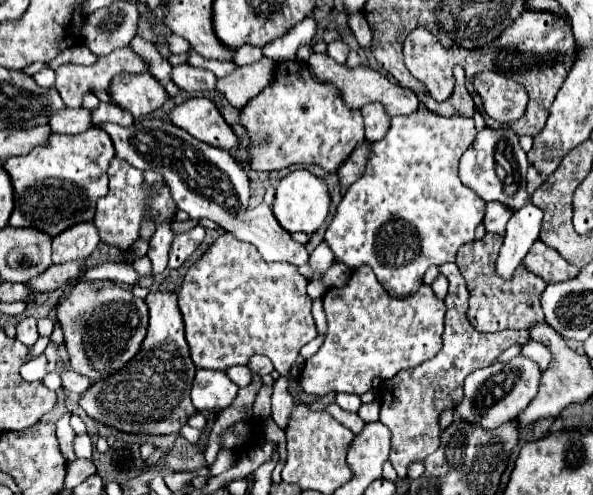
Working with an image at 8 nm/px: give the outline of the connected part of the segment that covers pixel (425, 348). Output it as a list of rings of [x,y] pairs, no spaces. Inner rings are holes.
[[[368,264],[358,266],[350,280],[340,288],[328,288],[324,294],[324,312],[328,320],[328,334],[322,348],[310,356],[304,364],[302,376],[298,382],[304,392],[324,396],[330,390],[334,392],[352,392],[364,394],[372,388],[372,378],[392,378],[400,370],[420,366],[422,362],[434,358],[442,348],[442,328],[444,328],[444,300],[440,300],[432,288],[420,288],[414,296],[408,298],[392,298],[386,294],[382,284],[376,280],[372,268]]]

